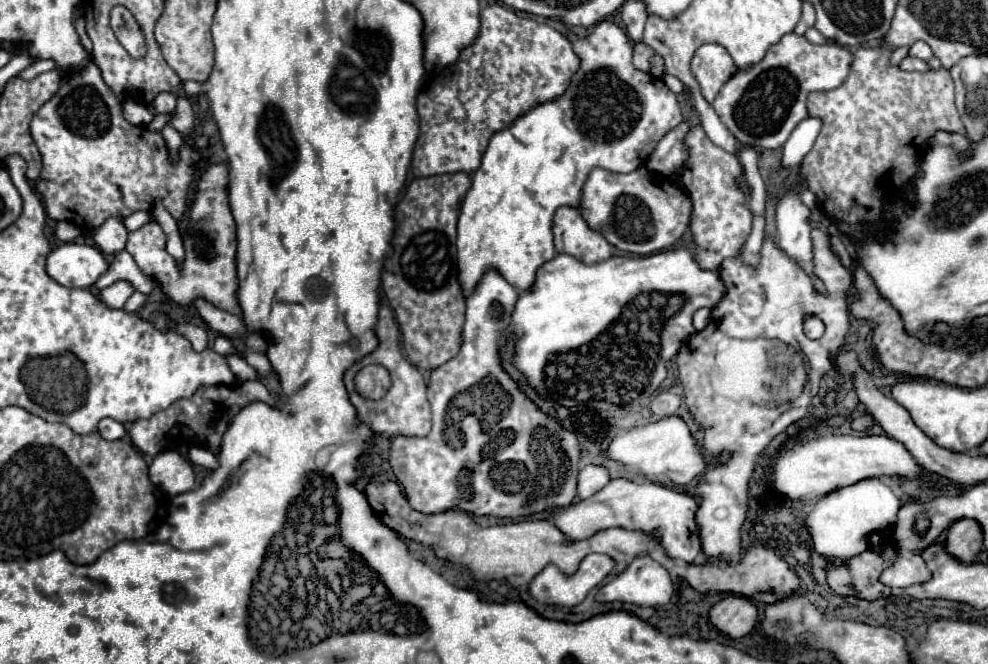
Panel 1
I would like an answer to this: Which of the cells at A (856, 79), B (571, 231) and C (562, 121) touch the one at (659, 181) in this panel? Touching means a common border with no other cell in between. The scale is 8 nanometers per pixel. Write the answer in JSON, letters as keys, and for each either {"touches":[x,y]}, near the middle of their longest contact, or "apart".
{"A":"apart","B":{"touches":[593,230]},"C":{"touches":[608,170]}}

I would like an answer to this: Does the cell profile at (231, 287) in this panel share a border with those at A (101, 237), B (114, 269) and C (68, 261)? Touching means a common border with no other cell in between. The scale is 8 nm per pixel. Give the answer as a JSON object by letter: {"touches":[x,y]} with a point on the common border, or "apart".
{"A":{"touches":[126,240]},"B":{"touches":[140,267]},"C":"apart"}

